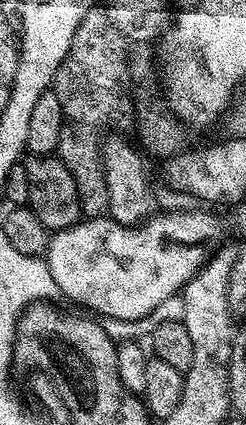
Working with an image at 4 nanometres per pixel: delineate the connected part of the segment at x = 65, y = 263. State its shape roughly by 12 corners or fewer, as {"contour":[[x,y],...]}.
{"contour":[[204,210],[55,231],[57,291],[117,322],[151,317],[207,261]]}

